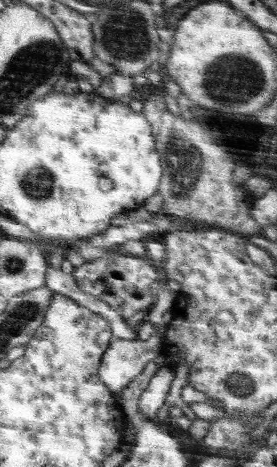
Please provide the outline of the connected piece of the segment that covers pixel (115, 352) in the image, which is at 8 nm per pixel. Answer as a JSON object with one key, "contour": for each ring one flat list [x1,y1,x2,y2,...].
{"contour":[[155,334,148,341,118,338,100,363,100,379,112,393,123,391,133,381,133,377,143,371,147,361,159,356,161,343,162,339]]}

